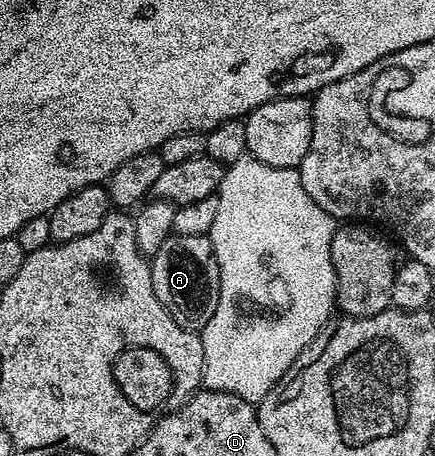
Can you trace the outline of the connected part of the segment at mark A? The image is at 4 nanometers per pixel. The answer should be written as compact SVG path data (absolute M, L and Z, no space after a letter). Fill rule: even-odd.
M173 233L165 240L163 247L152 254L149 270L159 303L163 303L179 327L194 331L207 327L207 319L211 319L211 315L215 315L215 307L219 307L221 290L219 263L208 236Z

